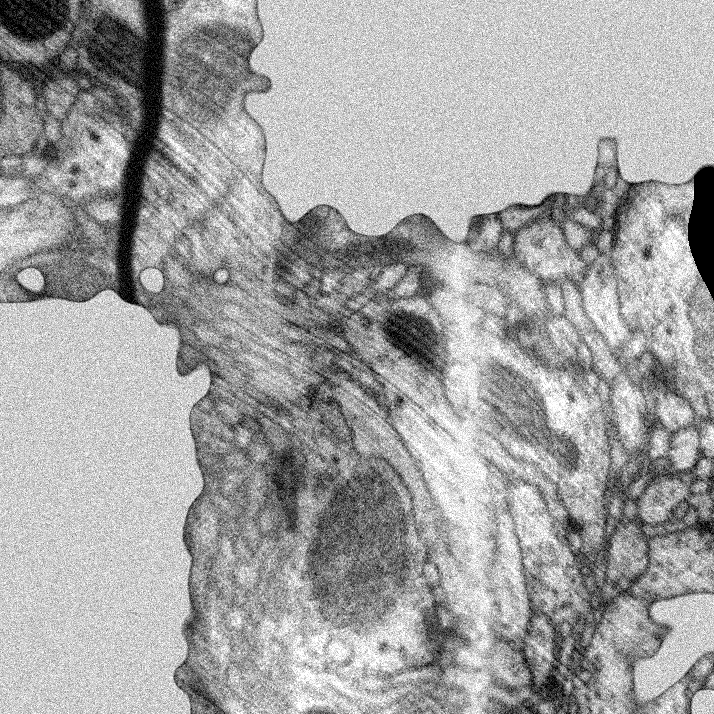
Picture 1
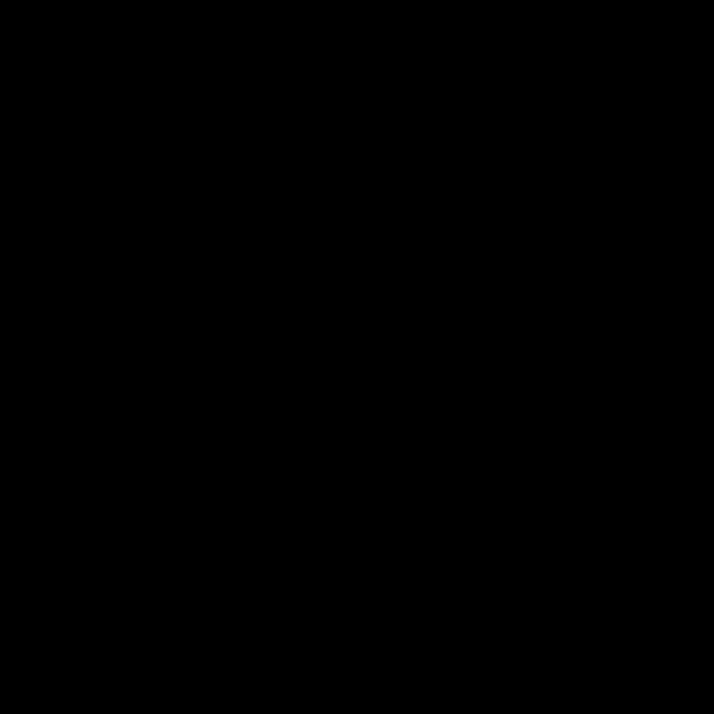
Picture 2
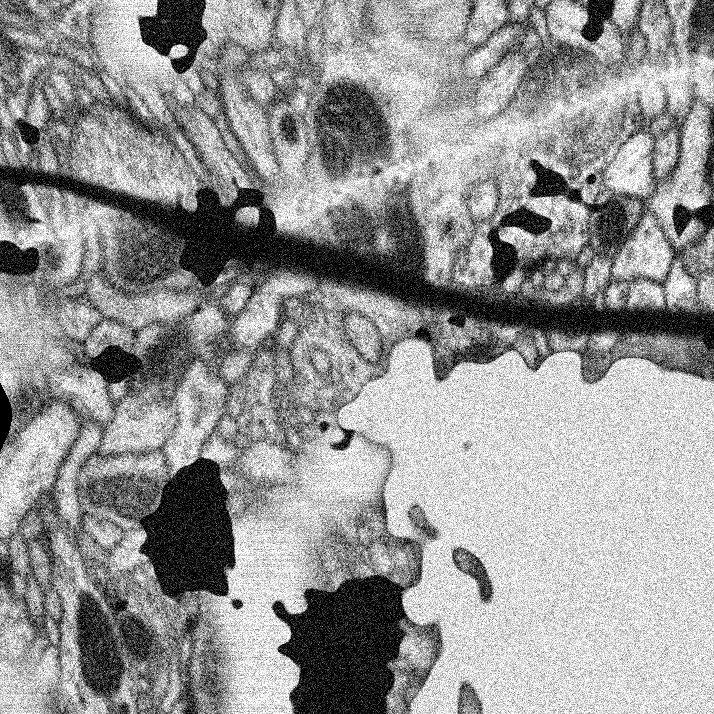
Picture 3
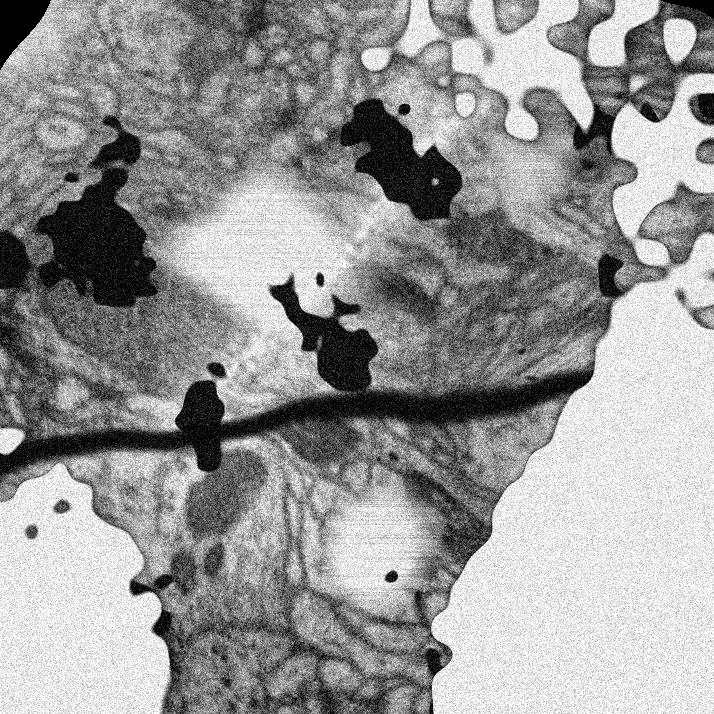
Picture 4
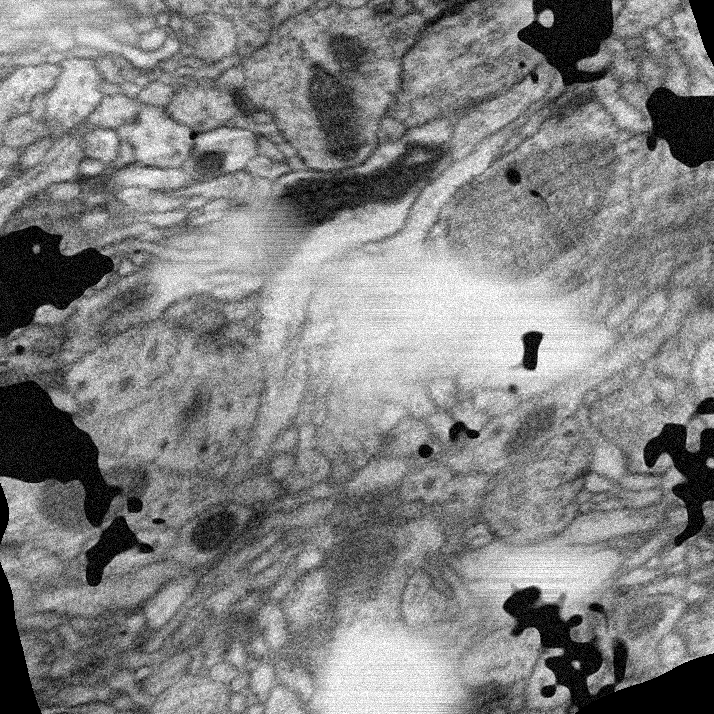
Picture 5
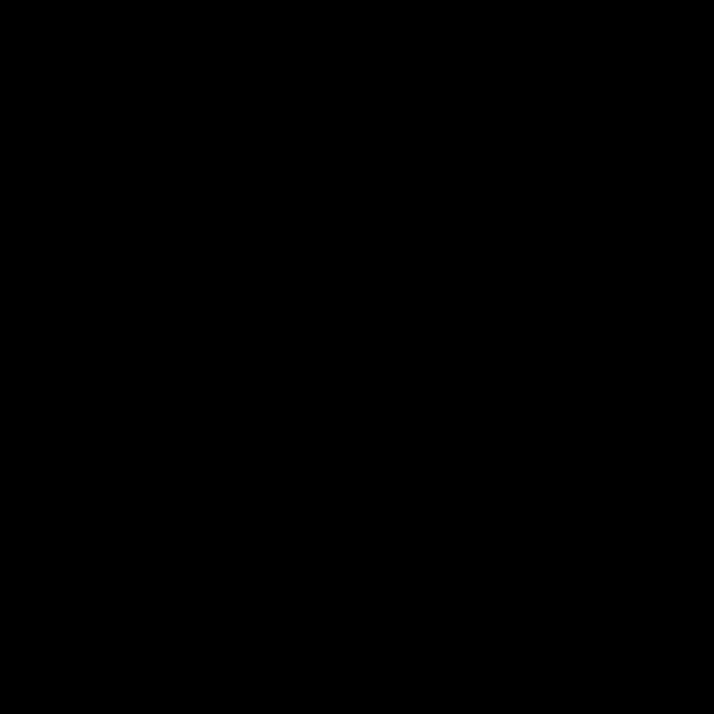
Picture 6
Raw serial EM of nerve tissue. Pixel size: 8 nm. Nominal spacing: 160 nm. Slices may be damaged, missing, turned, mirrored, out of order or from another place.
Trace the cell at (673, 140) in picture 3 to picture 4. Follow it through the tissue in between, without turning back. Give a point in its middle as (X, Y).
(409, 640)

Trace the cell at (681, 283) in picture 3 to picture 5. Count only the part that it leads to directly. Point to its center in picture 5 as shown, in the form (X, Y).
(103, 143)

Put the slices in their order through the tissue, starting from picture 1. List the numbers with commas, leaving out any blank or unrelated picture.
1, 5, 4, 3

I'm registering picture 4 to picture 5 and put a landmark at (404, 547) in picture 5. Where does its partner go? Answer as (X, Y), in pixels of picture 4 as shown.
(528, 194)

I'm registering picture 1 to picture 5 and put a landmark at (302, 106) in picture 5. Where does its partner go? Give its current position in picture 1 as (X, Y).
(523, 355)

